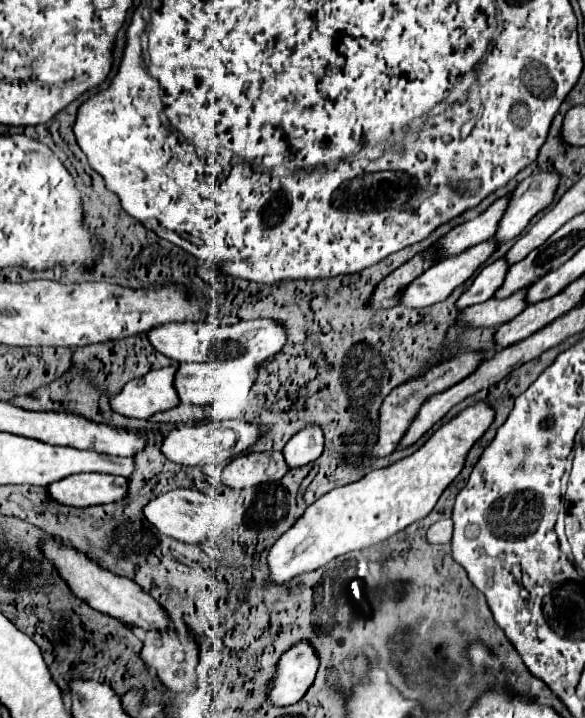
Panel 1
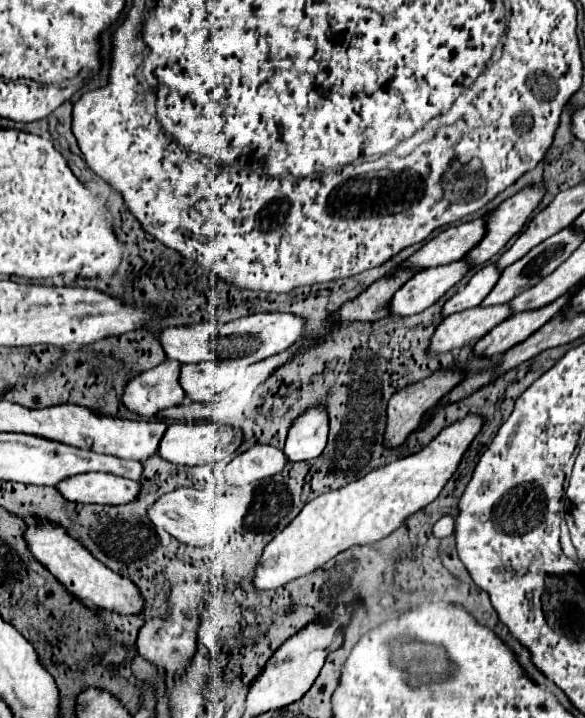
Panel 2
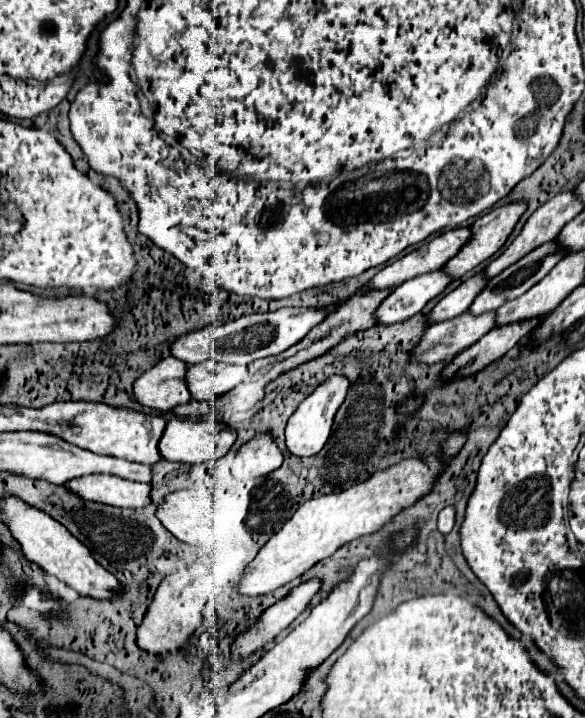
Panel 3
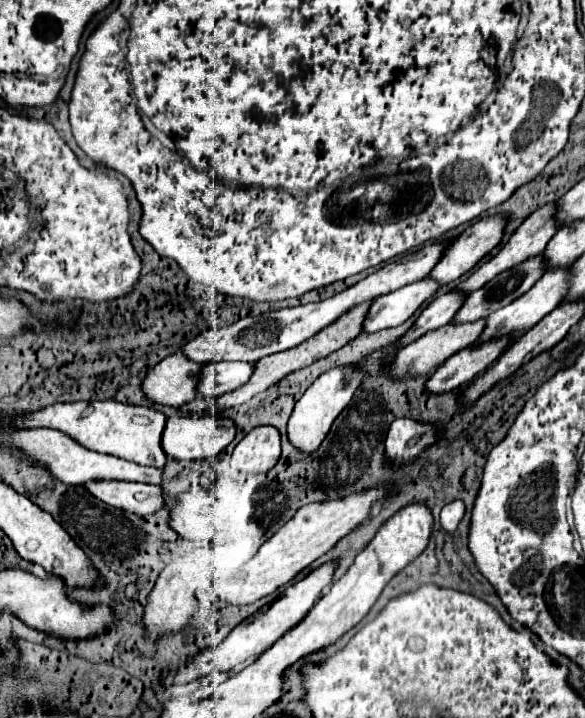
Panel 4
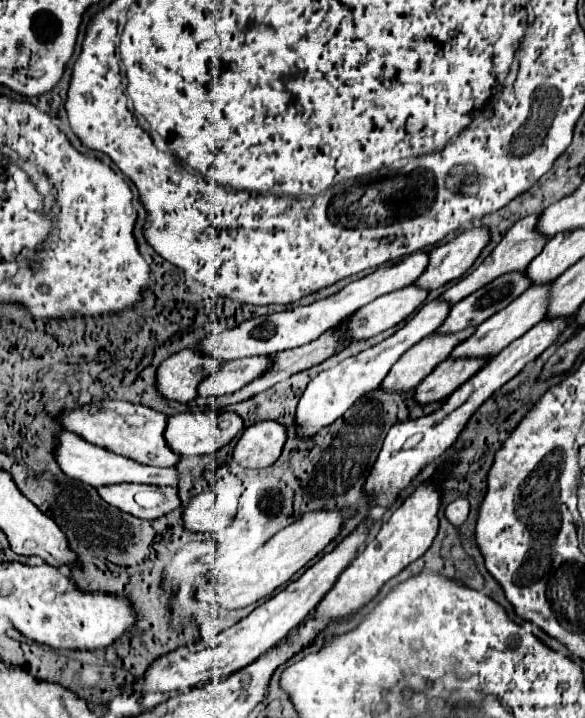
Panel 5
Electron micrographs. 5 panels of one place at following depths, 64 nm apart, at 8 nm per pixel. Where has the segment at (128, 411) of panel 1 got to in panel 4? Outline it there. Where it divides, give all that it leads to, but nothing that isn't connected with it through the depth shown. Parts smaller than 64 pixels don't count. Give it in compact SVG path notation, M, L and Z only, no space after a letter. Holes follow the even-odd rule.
M176 352L148 372L148 380L144 380L144 394L158 404L180 408L196 398L196 384L204 366L206 364L184 356L184 352Z

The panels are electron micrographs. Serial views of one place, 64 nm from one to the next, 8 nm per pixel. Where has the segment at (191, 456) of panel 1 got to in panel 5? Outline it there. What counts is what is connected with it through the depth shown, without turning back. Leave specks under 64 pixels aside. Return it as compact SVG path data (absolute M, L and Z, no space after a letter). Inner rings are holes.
M188 410L180 412L168 418L166 426L166 440L172 450L180 452L180 456L198 456L198 454L210 454L226 446L240 430L244 428L242 418L236 412L214 412L214 410Z

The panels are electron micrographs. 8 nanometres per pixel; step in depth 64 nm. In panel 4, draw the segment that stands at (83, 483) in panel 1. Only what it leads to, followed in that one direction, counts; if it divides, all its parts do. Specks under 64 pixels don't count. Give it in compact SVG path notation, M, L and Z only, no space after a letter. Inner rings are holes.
M92 482L86 486L98 500L120 508L124 512L132 512L138 516L148 516L164 508L166 498L160 486L138 484L138 482Z

